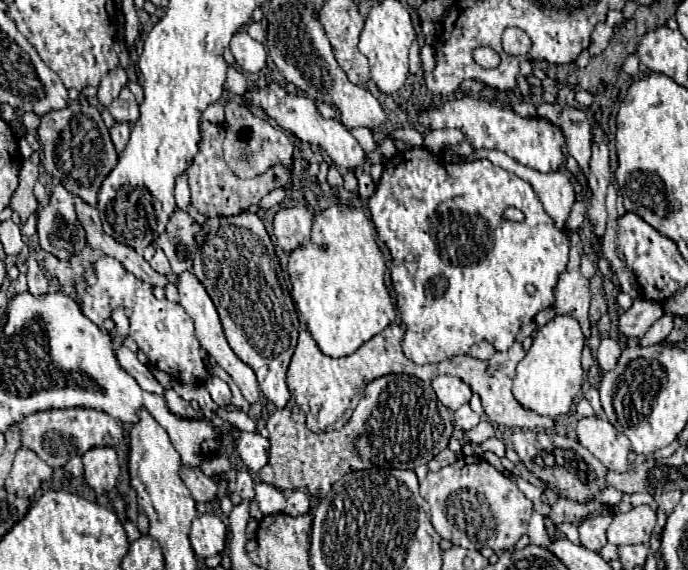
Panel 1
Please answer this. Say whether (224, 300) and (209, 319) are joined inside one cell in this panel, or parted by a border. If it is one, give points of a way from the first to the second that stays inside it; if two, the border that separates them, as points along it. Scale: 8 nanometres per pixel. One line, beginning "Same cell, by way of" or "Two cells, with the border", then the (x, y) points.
Two cells, with the border (195, 274), (201, 281), (201, 284), (205, 285), (205, 290), (209, 293), (215, 308), (217, 308), (227, 342), (233, 351)

